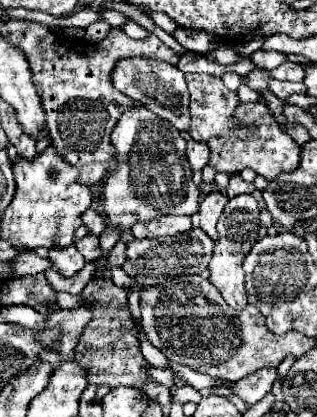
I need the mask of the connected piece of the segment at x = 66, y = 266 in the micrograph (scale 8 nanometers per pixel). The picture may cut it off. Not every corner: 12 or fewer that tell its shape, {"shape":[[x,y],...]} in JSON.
{"shape":[[53,247],[53,267],[65,277],[75,275],[85,259],[75,249]]}

